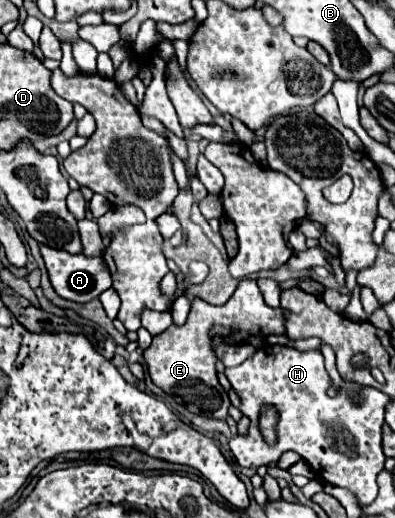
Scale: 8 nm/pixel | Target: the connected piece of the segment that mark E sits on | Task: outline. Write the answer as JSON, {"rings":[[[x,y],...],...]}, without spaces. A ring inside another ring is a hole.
{"rings":[[[242,279],[234,295],[224,305],[210,305],[200,297],[192,299],[192,309],[184,325],[170,325],[166,331],[156,335],[152,339],[152,345],[144,351],[144,361],[148,365],[150,377],[154,385],[158,385],[164,393],[182,397],[184,405],[202,415],[202,417],[214,417],[214,419],[226,419],[230,409],[228,391],[218,383],[216,377],[216,353],[212,347],[210,329],[216,325],[226,327],[230,333],[226,335],[226,341],[230,345],[248,341],[250,335],[282,335],[286,333],[286,309],[282,307],[270,307],[266,305],[260,287],[254,279]]]}

